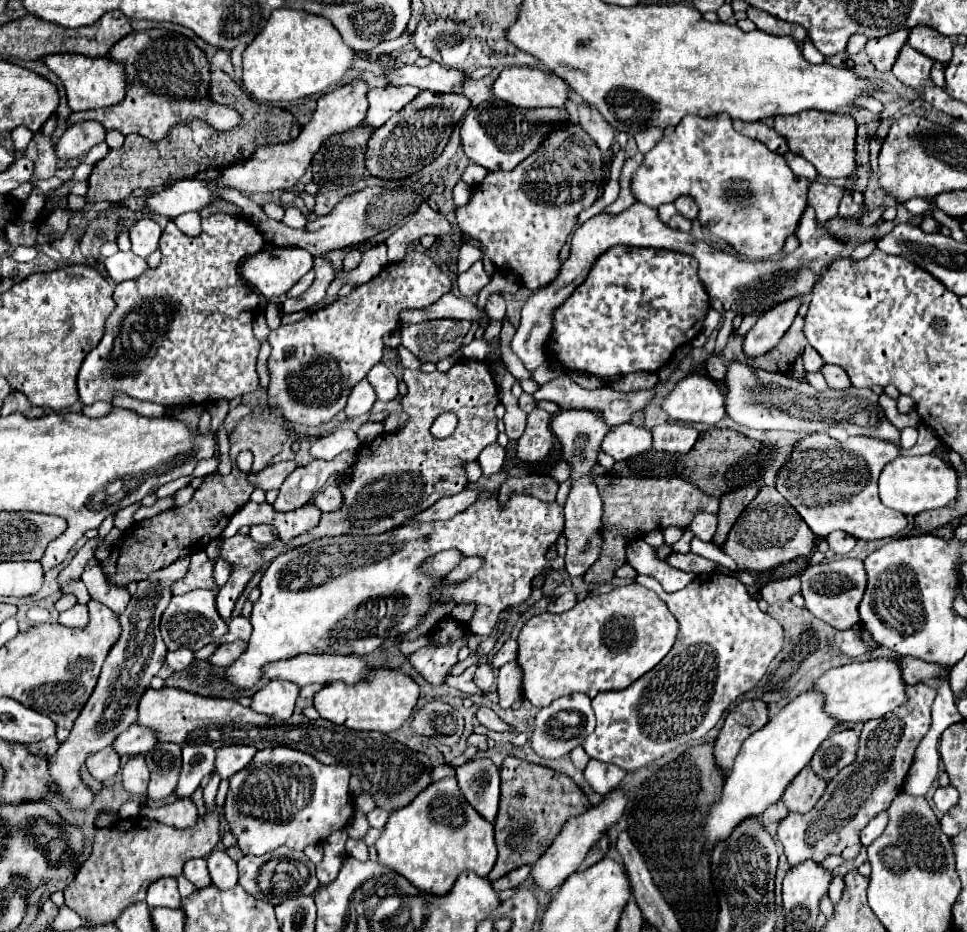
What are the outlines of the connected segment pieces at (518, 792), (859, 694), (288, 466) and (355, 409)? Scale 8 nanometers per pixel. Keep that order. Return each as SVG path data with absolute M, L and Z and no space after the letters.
M514 756L502 762L500 778L502 778L502 798L498 816L494 820L498 860L490 870L490 874L486 876L490 882L524 864L532 866L548 850L552 838L560 832L562 824L572 814L582 814L582 810L590 806L582 790L568 776Z
M872 658L866 662L852 662L846 666L838 666L828 670L822 678L816 680L814 688L824 692L826 710L838 722L866 722L872 718L882 718L906 704L906 682L900 674L900 662L894 658Z
M286 460L286 462L278 462L272 466L266 466L260 474L250 476L250 482L262 490L272 490L272 488L280 488L282 482L298 468L298 464L294 460Z
M362 380L350 392L348 402L344 406L344 414L346 414L346 418L362 416L362 414L366 414L372 408L374 402L376 402L376 392L372 390L372 386L368 386L366 380Z

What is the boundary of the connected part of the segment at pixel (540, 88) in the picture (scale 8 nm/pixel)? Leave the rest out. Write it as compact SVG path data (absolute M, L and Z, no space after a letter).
M510 66L492 84L492 94L518 108L560 108L566 102L566 82L546 70Z

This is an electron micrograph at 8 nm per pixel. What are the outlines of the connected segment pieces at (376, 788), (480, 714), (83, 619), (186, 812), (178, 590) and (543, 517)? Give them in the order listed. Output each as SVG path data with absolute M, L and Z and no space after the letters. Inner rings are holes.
M168 686L160 690L146 688L138 702L136 724L152 730L158 742L172 742L178 746L208 744L216 750L232 744L250 744L258 750L288 746L306 754L314 754L324 764L348 766L352 774L360 776L362 790L368 792L376 806L386 812L406 806L432 782L428 774L432 770L428 756L412 752L404 744L390 740L386 734L356 732L322 718L310 720L304 714L292 714L288 720L276 722L274 718L256 714L252 708L240 706L236 700L204 698Z
M486 706L478 708L476 718L478 718L478 722L480 722L482 726L486 726L488 730L506 730L517 733L514 726L508 725L504 720L500 720L500 718L494 714L494 710L490 710L490 708L486 708Z
M82 604L80 610L66 610L60 614L58 622L64 626L72 626L72 628L84 626L84 624L88 624L88 608Z
M180 798L168 806L162 806L162 808L142 806L140 816L168 824L168 826L176 826L176 828L192 828L198 820L196 806L190 798Z
M196 552L190 556L188 572L183 580L175 582L172 587L172 595L182 595L194 589L216 588L216 582L212 580L212 560L206 556L206 552Z
M512 494L510 502L504 508L498 506L496 496L486 496L446 522L408 522L406 526L376 536L328 536L312 540L306 546L298 546L296 550L292 548L272 560L266 568L260 580L262 594L250 614L252 636L244 652L224 670L224 678L232 686L244 690L258 684L258 680L262 678L262 668L268 662L294 658L298 654L370 654L386 638L414 628L430 610L432 600L454 600L458 604L476 602L470 630L480 636L490 636L496 626L498 614L512 604L522 604L530 596L530 584L534 576L550 568L564 568L564 558L546 558L546 550L558 540L562 528L564 510L556 502L542 502L528 494ZM448 548L456 548L464 556L482 556L486 562L476 574L464 580L464 584L456 586L442 586L442 580L420 574L418 568L424 558Z

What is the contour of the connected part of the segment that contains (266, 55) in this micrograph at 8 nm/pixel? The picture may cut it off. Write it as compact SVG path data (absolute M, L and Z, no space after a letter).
M278 8L272 12L264 30L244 50L244 88L260 102L290 102L320 94L338 84L358 54L344 44L336 26L318 14L304 10Z

